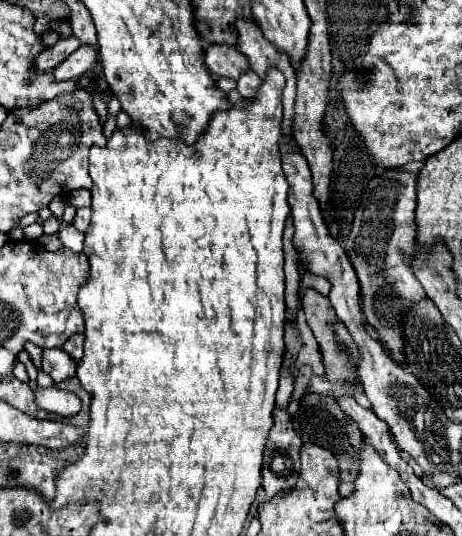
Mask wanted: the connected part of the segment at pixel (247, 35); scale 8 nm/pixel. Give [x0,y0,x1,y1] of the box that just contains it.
[236,18,296,134]

